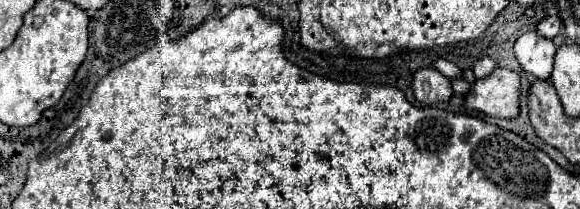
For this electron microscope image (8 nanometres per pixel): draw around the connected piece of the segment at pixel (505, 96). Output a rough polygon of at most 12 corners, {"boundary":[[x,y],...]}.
{"boundary":[[521,75],[477,79],[465,107],[499,119],[519,115]]}

